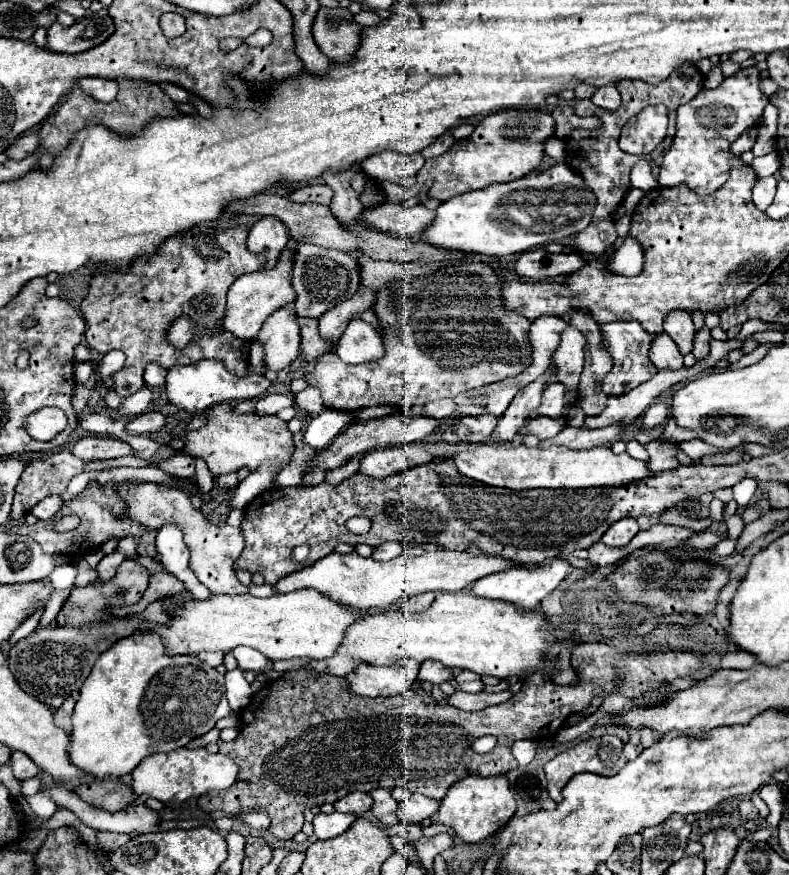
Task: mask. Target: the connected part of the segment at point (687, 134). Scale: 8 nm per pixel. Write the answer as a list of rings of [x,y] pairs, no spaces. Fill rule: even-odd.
[[[750,66],[742,68],[738,74],[724,78],[724,82],[714,88],[698,92],[696,98],[678,108],[678,124],[670,150],[662,158],[660,166],[660,186],[684,184],[698,196],[712,194],[730,176],[730,144],[752,124],[762,118],[768,98],[760,92],[760,72]],[[714,106],[714,108],[712,108]],[[730,106],[730,108],[722,108]]]

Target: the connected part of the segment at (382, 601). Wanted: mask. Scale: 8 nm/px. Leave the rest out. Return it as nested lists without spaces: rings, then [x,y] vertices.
[[[450,550],[424,552],[422,556],[408,556],[408,552],[404,552],[388,562],[362,558],[356,552],[352,554],[332,552],[320,558],[318,562],[280,578],[274,584],[274,590],[278,594],[284,594],[302,588],[314,588],[320,594],[332,598],[334,602],[354,610],[384,610],[398,604],[400,598],[410,598],[422,592],[460,592],[472,586],[476,580],[494,572],[502,572],[506,568],[514,568],[514,564],[498,556],[486,556],[486,554],[472,556],[468,552],[450,552]]]

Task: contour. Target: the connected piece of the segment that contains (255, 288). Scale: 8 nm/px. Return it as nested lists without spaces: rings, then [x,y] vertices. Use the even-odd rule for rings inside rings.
[[[284,250],[274,268],[244,274],[242,278],[238,278],[230,286],[228,308],[226,308],[226,316],[222,320],[224,330],[230,330],[234,336],[244,338],[244,340],[256,338],[264,320],[270,316],[270,312],[278,310],[286,304],[292,304],[296,300],[296,292],[292,288],[292,266],[294,266],[294,250]]]

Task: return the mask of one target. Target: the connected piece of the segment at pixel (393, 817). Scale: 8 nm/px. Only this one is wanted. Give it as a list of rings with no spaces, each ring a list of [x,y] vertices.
[[[370,790],[368,792],[374,798],[374,806],[372,806],[372,814],[386,826],[394,826],[398,822],[398,814],[396,814],[396,800],[392,798],[390,790]]]

